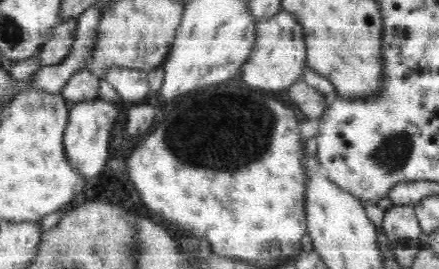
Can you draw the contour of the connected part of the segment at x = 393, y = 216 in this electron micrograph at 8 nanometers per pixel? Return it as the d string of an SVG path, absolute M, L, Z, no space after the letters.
M391 206L384 211L382 222L385 235L394 241L404 239L414 243L421 242L423 230L414 212L413 206Z

